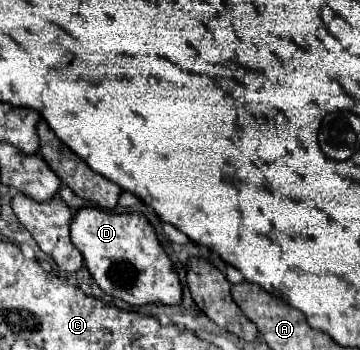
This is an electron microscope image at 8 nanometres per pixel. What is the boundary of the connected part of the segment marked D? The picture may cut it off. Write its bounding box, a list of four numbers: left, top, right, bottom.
[70,207,182,305]

